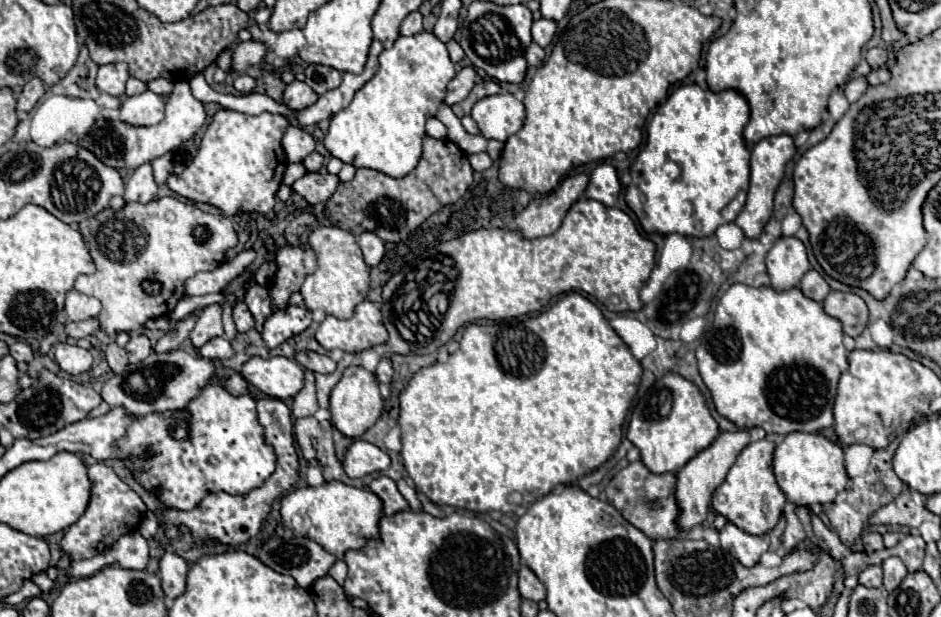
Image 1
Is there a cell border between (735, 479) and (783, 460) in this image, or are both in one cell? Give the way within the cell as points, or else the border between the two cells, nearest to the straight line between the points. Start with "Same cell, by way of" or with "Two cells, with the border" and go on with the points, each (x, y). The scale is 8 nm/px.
Two cells, with the border (775, 445), (775, 449), (773, 449), (774, 476), (780, 490), (786, 495), (788, 504)

